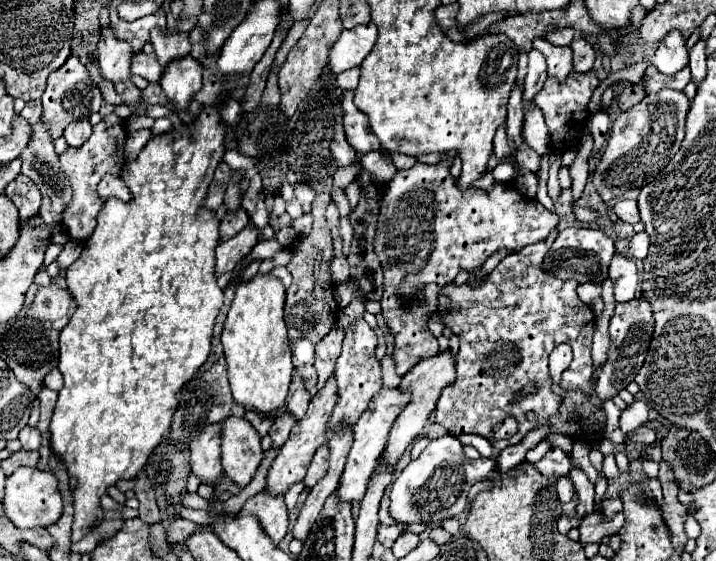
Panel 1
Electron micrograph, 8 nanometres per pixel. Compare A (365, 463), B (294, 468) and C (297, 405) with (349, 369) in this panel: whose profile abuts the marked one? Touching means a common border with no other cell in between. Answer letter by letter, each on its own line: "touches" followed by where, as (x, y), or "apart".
A: touches (368, 405)
B: touches (332, 409)
C: apart

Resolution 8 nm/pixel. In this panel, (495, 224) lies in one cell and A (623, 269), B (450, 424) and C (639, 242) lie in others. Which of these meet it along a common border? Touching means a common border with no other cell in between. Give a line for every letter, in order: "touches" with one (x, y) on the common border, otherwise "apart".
A: apart
B: touches (439, 294)
C: apart

